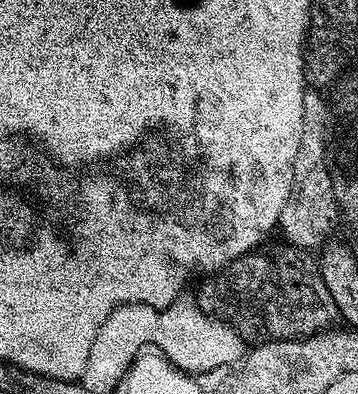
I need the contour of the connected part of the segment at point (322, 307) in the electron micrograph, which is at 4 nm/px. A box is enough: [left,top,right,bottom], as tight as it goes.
[194,246,338,346]

